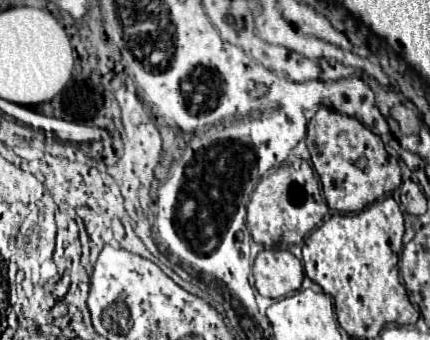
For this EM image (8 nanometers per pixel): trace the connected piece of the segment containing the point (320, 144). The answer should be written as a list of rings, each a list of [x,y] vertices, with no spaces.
[[[321,107],[307,125],[305,143],[311,153],[313,167],[323,183],[327,205],[335,211],[361,211],[401,185],[399,167],[391,163],[383,141],[353,117]]]

